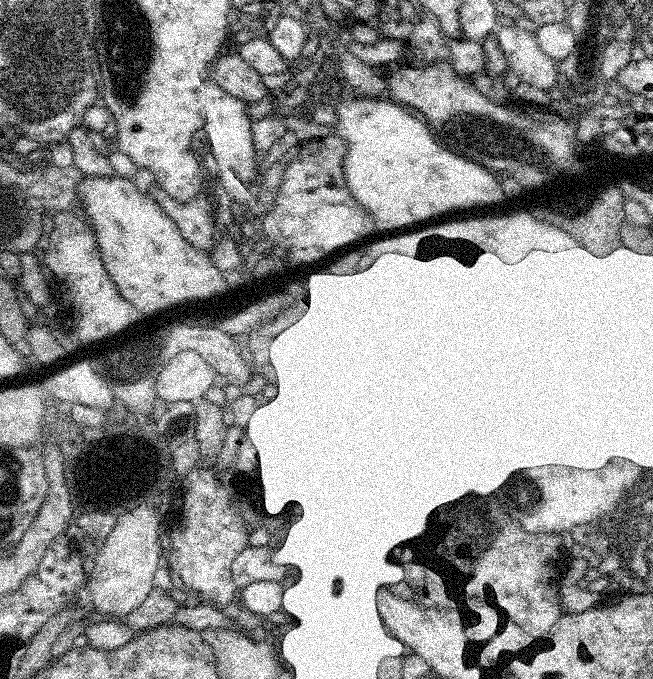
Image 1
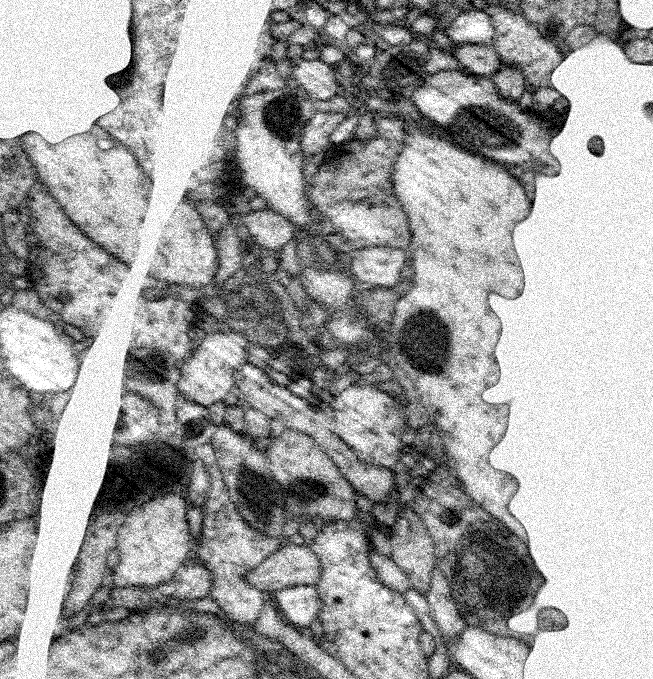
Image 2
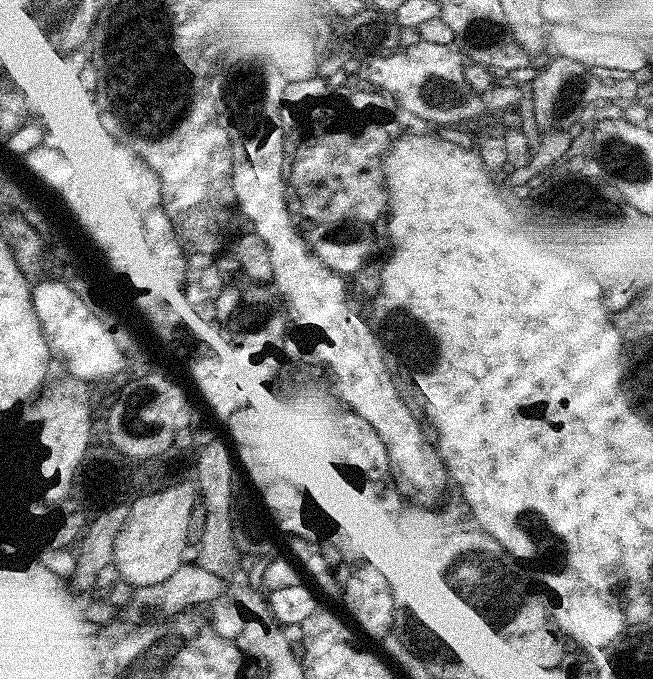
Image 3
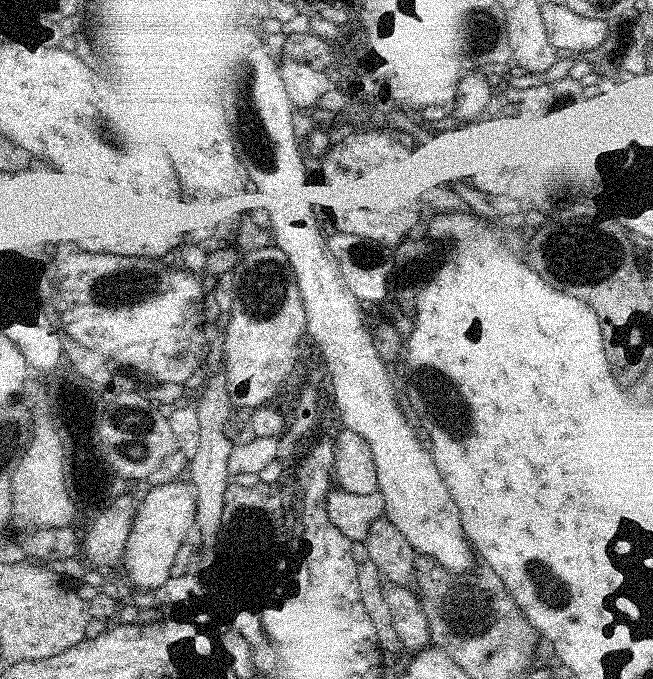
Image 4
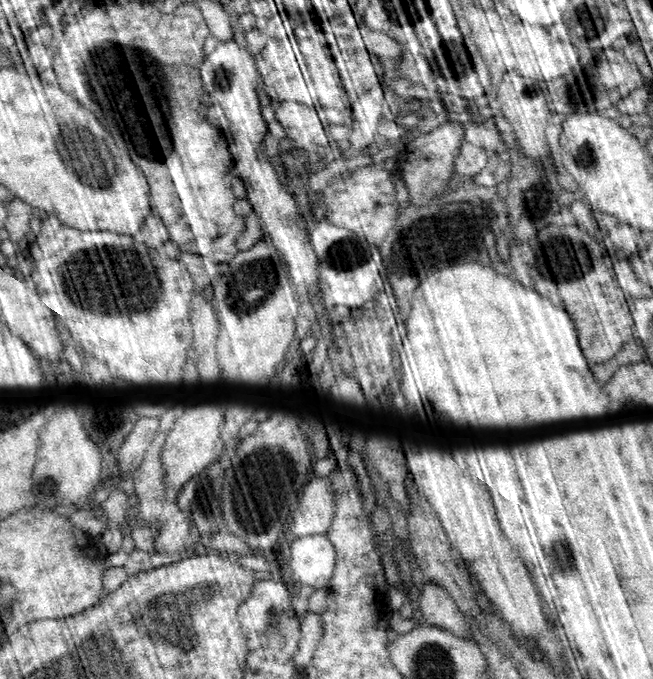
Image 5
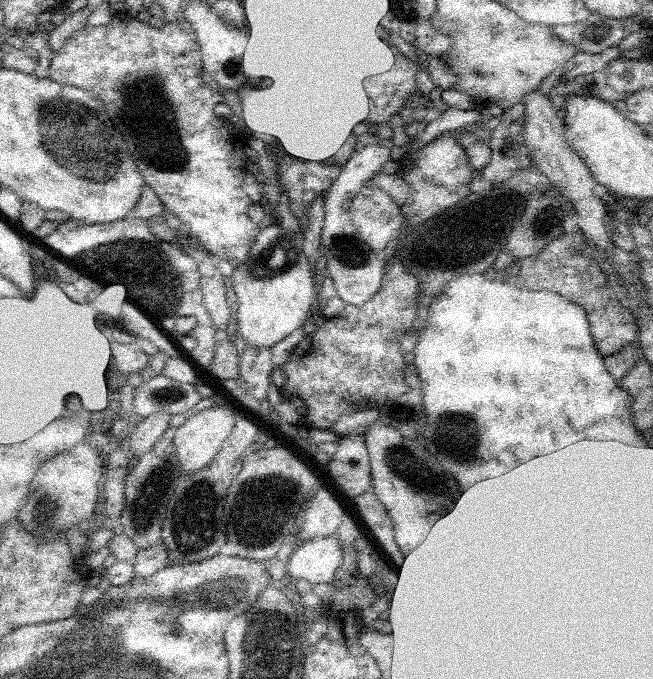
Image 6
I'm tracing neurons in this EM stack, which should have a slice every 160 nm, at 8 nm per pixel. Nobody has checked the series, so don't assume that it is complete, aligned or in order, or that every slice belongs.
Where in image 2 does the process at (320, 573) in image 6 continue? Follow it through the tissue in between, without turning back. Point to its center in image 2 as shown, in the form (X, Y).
(301, 605)

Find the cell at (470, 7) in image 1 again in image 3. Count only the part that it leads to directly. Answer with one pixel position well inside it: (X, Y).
(414, 11)

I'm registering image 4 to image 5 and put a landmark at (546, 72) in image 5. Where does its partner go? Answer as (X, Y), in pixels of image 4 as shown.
(559, 41)

